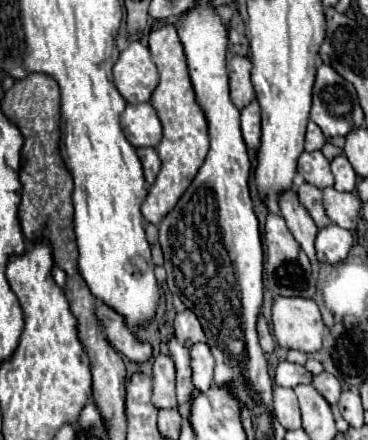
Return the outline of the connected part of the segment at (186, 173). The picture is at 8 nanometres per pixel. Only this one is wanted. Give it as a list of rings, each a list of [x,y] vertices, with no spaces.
[[[164,25],[162,29],[152,31],[148,47],[150,47],[152,61],[156,63],[158,75],[160,75],[160,83],[154,89],[150,103],[158,111],[160,123],[164,127],[164,137],[162,137],[160,145],[156,147],[156,151],[162,159],[162,169],[158,173],[158,179],[150,187],[148,197],[142,203],[142,215],[152,225],[158,225],[174,209],[174,205],[178,203],[182,193],[190,187],[194,175],[198,173],[198,169],[202,167],[202,163],[208,155],[210,143],[208,143],[206,119],[204,119],[200,105],[196,103],[196,95],[194,95],[192,83],[188,77],[184,49],[182,49],[182,43],[176,35],[176,27]]]

